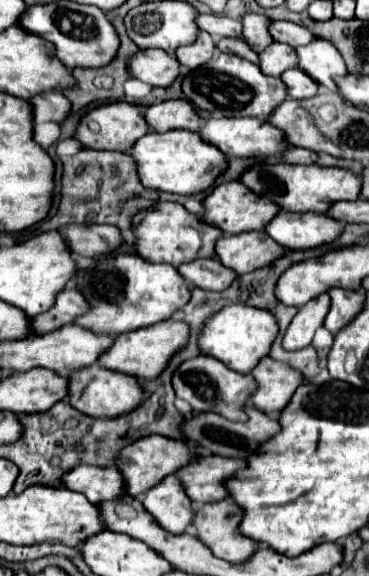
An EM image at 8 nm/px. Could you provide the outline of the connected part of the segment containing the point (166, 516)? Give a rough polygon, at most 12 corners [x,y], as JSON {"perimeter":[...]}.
{"perimeter":[[165,477],[143,497],[163,529],[185,533],[195,517],[179,477]]}

